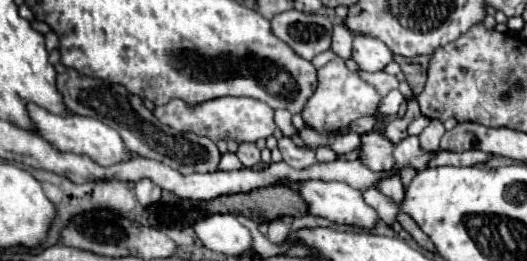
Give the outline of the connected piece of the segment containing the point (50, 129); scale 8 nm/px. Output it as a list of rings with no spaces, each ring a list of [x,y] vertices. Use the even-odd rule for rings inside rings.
[[[27,103],[27,113],[29,113],[37,133],[61,151],[89,155],[99,165],[113,165],[113,163],[119,163],[119,161],[125,161],[125,159],[131,157],[131,151],[127,151],[127,147],[123,145],[119,133],[115,129],[107,127],[105,123],[93,119],[93,117],[83,117],[83,115],[75,115],[75,113],[55,115],[55,113],[49,113],[49,111],[37,107],[35,103]]]

